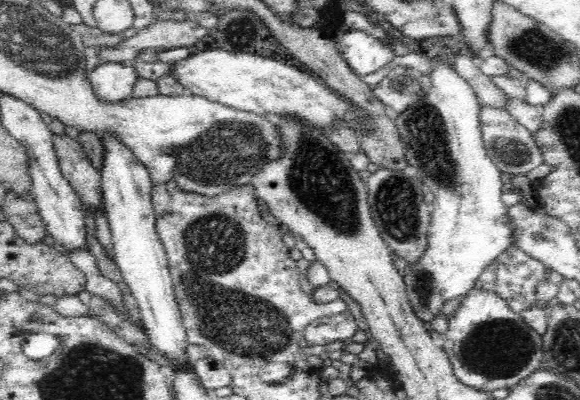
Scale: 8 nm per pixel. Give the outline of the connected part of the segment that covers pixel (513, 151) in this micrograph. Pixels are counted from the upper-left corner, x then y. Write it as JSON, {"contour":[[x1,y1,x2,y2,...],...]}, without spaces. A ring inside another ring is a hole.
{"contour":[[480,108,480,130,484,135,486,149,494,165,501,172,508,172,511,175,528,174,530,170,545,164,545,152,542,145,536,141,536,137,522,124,516,121,506,110,495,108]]}

